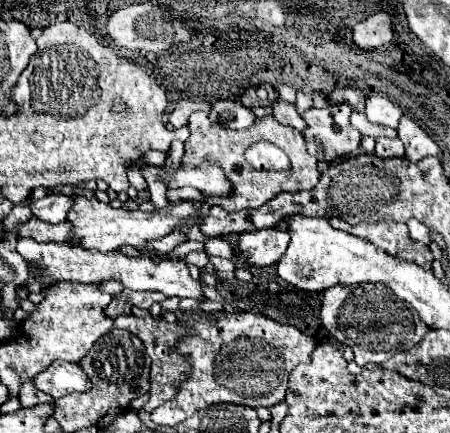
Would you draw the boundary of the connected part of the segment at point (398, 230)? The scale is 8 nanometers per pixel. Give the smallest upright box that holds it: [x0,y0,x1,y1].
[328,216,434,270]

